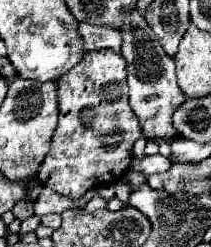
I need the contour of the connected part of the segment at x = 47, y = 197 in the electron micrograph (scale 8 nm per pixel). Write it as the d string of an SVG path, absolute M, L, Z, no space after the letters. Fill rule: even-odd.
M42 188L38 200L34 202L34 214L36 216L46 216L46 214L62 214L68 208L82 208L88 204L88 200L94 196L94 190L88 190L82 198L78 200L66 200L64 196L56 194L50 188Z

